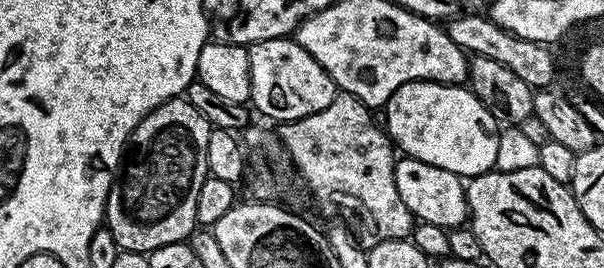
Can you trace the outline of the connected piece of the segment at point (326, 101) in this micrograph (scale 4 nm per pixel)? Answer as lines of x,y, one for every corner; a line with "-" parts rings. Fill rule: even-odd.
296,38
268,39
249,47
251,61
251,103
258,107
269,119
277,119
278,124
290,123
327,109
339,88
332,77
297,44

